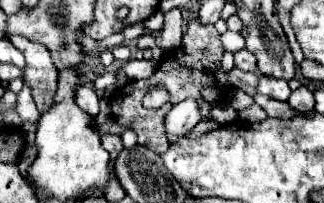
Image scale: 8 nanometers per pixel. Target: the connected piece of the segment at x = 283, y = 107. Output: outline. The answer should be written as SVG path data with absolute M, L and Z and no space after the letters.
M255 94L255 102L267 112L267 116L271 118L283 118L283 120L289 120L291 116L301 116L301 112L293 110L287 102L277 102L277 100L271 100L263 94Z

